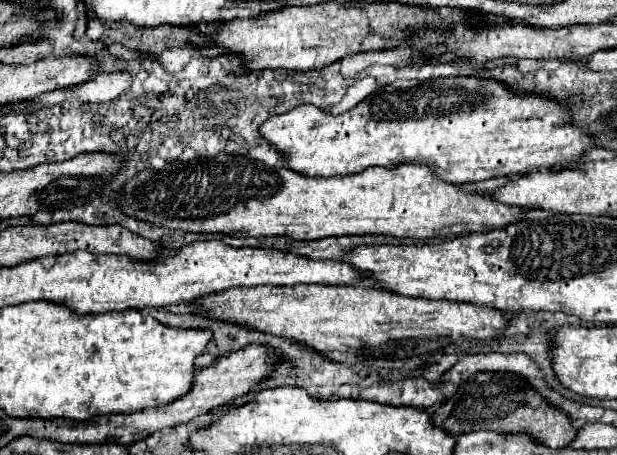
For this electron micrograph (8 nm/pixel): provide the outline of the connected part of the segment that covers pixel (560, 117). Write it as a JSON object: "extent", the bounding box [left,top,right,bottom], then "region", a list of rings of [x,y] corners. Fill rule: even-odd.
{"extent":[260,77,592,185],"region":[[[446,77],[446,79],[434,79],[434,81],[426,81],[426,83],[416,83],[414,87],[396,87],[396,85],[386,85],[378,91],[374,91],[372,95],[368,95],[362,103],[358,103],[354,109],[342,113],[342,115],[326,115],[322,109],[314,107],[314,105],[300,105],[294,107],[288,113],[282,115],[274,115],[270,117],[266,123],[262,123],[260,135],[278,151],[282,153],[282,157],[286,159],[286,167],[300,173],[300,175],[308,175],[308,177],[332,177],[332,175],[354,175],[360,173],[368,167],[394,167],[394,165],[404,165],[404,163],[416,163],[416,165],[428,165],[432,167],[432,171],[438,175],[438,179],[444,179],[446,183],[452,185],[464,185],[464,183],[476,183],[476,181],[484,181],[484,179],[492,179],[492,177],[514,177],[514,175],[524,175],[534,171],[536,167],[570,167],[570,163],[578,163],[580,155],[584,149],[592,147],[592,139],[584,133],[580,133],[580,127],[572,125],[568,111],[556,103],[554,99],[544,99],[538,95],[518,95],[512,93],[510,89],[506,89],[502,83],[494,81],[494,79],[476,79],[476,77]]]}

